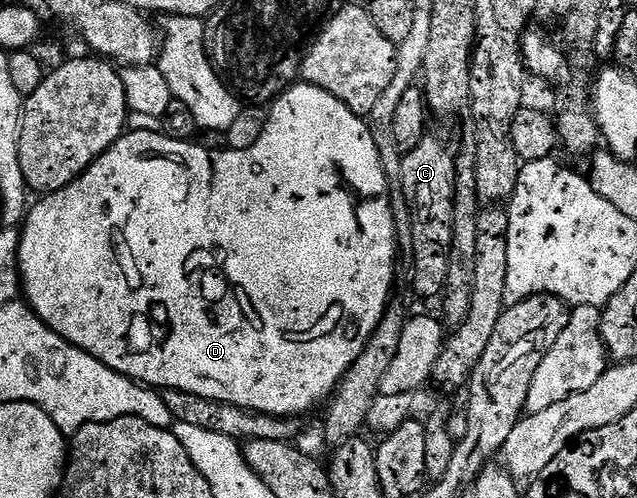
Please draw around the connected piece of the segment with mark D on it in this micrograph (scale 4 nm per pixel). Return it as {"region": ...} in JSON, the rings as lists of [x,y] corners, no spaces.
{"region":[[[301,81],[288,87],[282,95],[277,96],[268,108],[267,114],[269,120],[259,137],[259,141],[255,141],[255,145],[251,145],[251,149],[243,149],[242,151],[228,149],[208,151],[205,147],[196,147],[196,142],[172,139],[162,135],[160,131],[129,131],[122,134],[120,139],[116,139],[74,183],[68,183],[63,189],[48,192],[44,197],[38,198],[41,200],[37,204],[34,202],[28,208],[23,226],[20,228],[21,244],[17,250],[17,269],[21,272],[20,290],[23,292],[24,302],[29,304],[30,309],[51,330],[59,333],[59,337],[63,337],[71,345],[83,349],[88,355],[95,357],[115,373],[125,375],[142,385],[148,385],[150,388],[179,389],[187,393],[195,393],[201,398],[209,398],[211,401],[230,403],[249,412],[279,416],[301,417],[304,416],[304,411],[311,410],[316,403],[322,402],[321,404],[324,404],[336,391],[337,384],[345,376],[347,369],[351,369],[355,357],[359,357],[359,353],[363,353],[371,333],[377,328],[386,307],[391,302],[389,294],[393,291],[393,278],[397,275],[399,248],[393,210],[389,204],[389,182],[383,173],[383,163],[379,161],[379,149],[375,149],[375,139],[371,137],[368,122],[362,116],[356,115],[351,109],[347,109],[347,105],[343,105],[343,101],[331,97],[331,93]]]}

